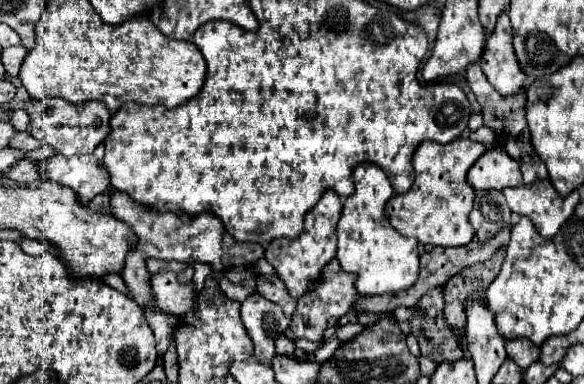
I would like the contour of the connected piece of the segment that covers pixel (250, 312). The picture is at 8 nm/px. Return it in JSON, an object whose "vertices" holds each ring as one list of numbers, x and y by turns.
{"vertices":[[258,292,250,294,242,302,240,316,254,342,254,358,268,364,276,354,276,338,286,334,288,326,292,326,292,318]]}

